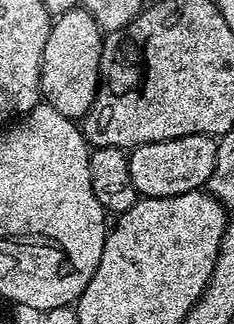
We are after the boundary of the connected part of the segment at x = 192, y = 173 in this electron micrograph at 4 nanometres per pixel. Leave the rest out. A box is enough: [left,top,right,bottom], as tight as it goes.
[128,135,217,199]

